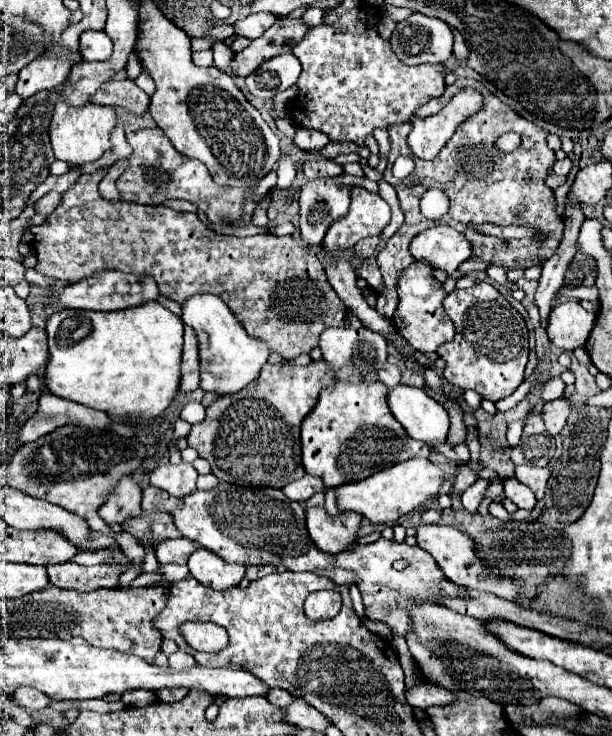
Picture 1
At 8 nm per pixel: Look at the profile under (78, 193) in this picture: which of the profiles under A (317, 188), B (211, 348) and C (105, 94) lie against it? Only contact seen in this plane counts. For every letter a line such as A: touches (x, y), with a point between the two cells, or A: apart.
A: touches (307, 243)
B: touches (234, 315)
C: apart

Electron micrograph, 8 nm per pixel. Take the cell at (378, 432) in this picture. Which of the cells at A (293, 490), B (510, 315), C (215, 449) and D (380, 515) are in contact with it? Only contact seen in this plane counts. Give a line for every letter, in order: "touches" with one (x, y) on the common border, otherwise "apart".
A: touches (317, 477)
B: apart
C: touches (301, 423)
D: touches (382, 470)

